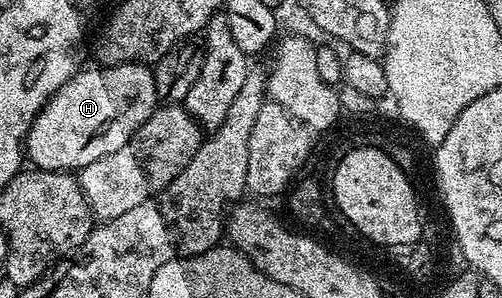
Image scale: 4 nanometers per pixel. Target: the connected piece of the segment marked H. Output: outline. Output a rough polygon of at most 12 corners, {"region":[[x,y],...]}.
{"region":[[83,67],[31,122],[35,169],[116,154],[159,107],[153,67]]}

